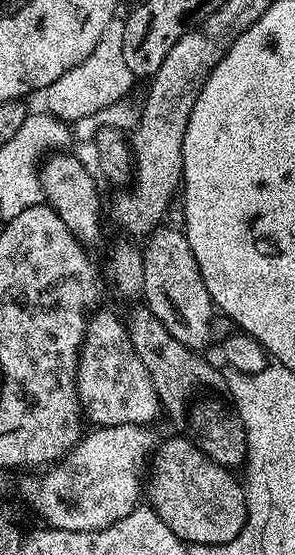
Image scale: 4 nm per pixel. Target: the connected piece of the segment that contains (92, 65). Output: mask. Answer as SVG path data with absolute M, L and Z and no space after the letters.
M117 16L105 26L93 52L47 87L44 95L46 109L66 122L74 122L122 101L135 84L135 77L125 61L124 38L125 20Z

